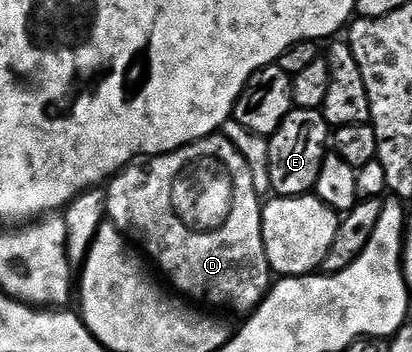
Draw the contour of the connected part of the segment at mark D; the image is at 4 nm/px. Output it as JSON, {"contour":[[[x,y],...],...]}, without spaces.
{"contour":[[[223,135],[204,137],[200,141],[192,141],[188,145],[183,145],[173,153],[162,153],[159,157],[144,159],[139,163],[128,165],[107,182],[106,192],[108,194],[107,220],[115,225],[128,238],[129,242],[139,246],[150,258],[150,261],[150,256],[152,256],[151,264],[153,266],[156,264],[168,276],[167,284],[169,286],[172,284],[171,288],[177,294],[188,299],[205,297],[210,304],[217,305],[220,309],[233,309],[236,313],[244,313],[243,315],[255,311],[268,296],[268,290],[274,284],[274,274],[266,259],[266,247],[262,239],[262,195],[258,191],[254,191],[254,175],[250,175],[250,167],[246,163],[246,159],[242,159],[238,147],[234,147],[234,143],[230,143]]]}

